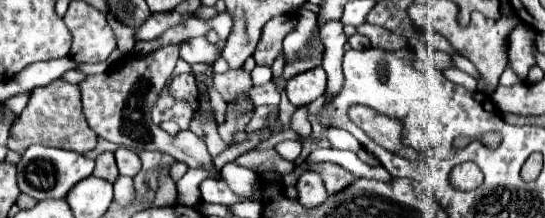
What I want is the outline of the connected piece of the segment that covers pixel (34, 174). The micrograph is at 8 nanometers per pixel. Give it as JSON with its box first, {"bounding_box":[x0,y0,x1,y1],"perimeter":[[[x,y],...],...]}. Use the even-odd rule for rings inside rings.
{"bounding_box":[18,145,94,201],"perimeter":[[[32,145],[26,149],[22,155],[18,167],[18,187],[22,193],[34,197],[36,201],[42,199],[64,199],[68,191],[82,179],[90,177],[94,171],[94,161],[74,153],[74,151],[64,151],[64,149],[54,149],[54,147],[44,147],[44,145]]]}

